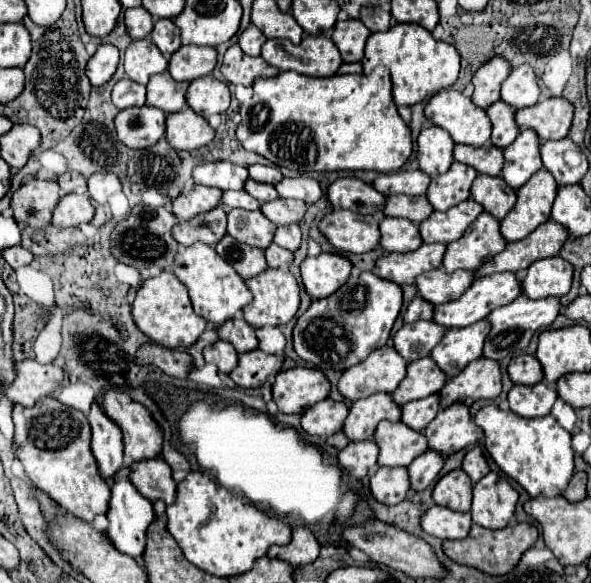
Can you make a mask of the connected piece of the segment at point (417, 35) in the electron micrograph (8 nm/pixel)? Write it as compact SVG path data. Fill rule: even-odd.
M395 24L387 32L371 34L361 64L365 75L369 75L377 64L389 68L393 100L397 106L413 106L427 100L429 96L453 86L459 74L459 54L455 46L435 40L433 34L419 24Z

